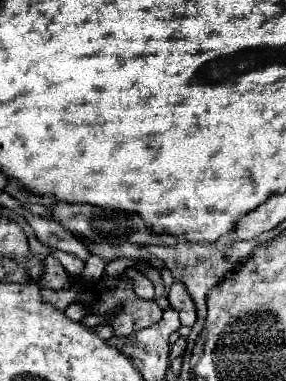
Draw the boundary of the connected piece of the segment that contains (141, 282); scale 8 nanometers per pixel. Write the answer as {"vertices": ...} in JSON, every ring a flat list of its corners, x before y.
{"vertices":[[127,268,127,278,131,278,131,282,133,282,135,294,139,294,141,298,147,298,147,300,153,298,153,284,141,272,137,272,133,268]]}

